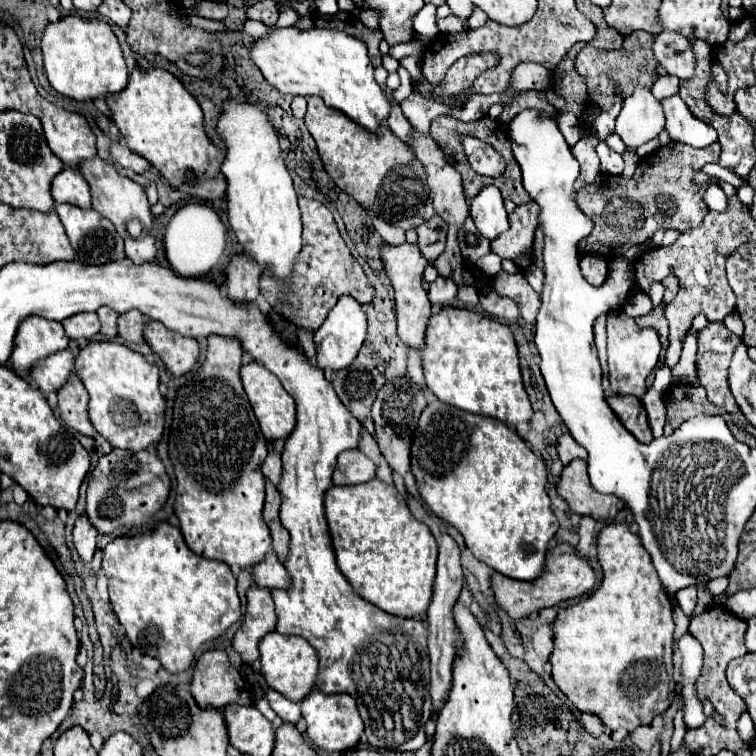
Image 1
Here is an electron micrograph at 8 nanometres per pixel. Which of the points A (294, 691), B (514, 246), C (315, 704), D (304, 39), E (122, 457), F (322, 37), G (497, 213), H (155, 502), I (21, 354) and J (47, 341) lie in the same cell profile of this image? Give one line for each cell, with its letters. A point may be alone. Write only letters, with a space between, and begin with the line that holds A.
A
B
C
D F
E H
G
I J

